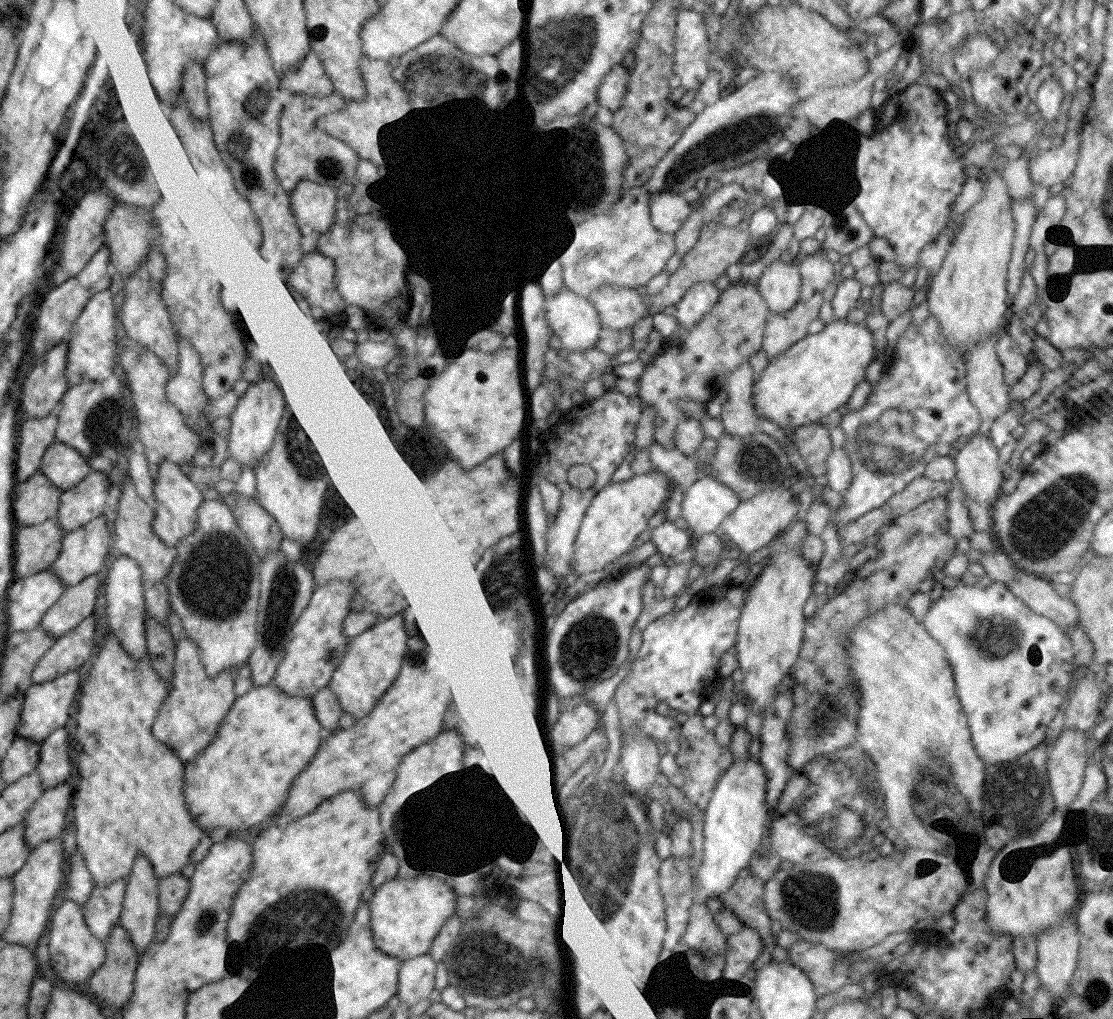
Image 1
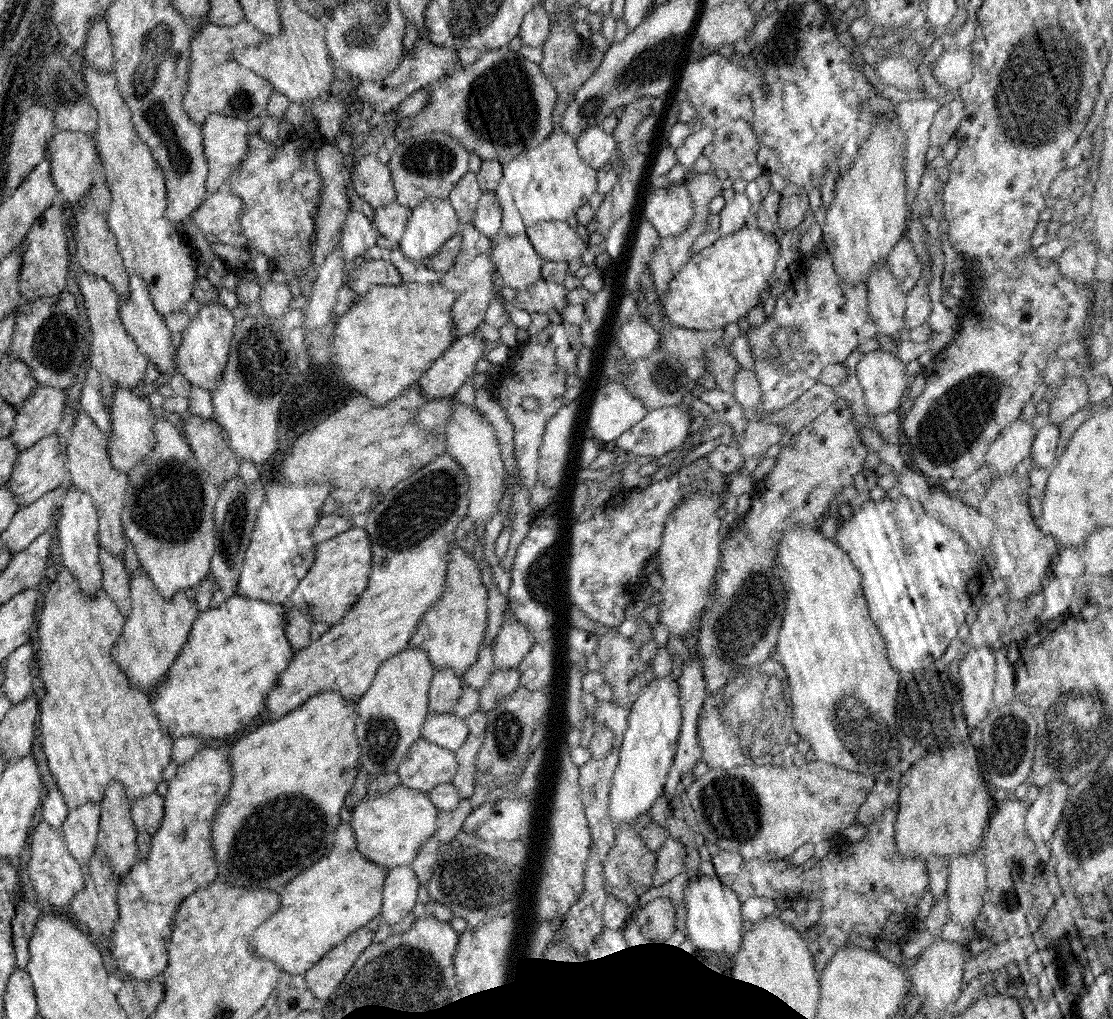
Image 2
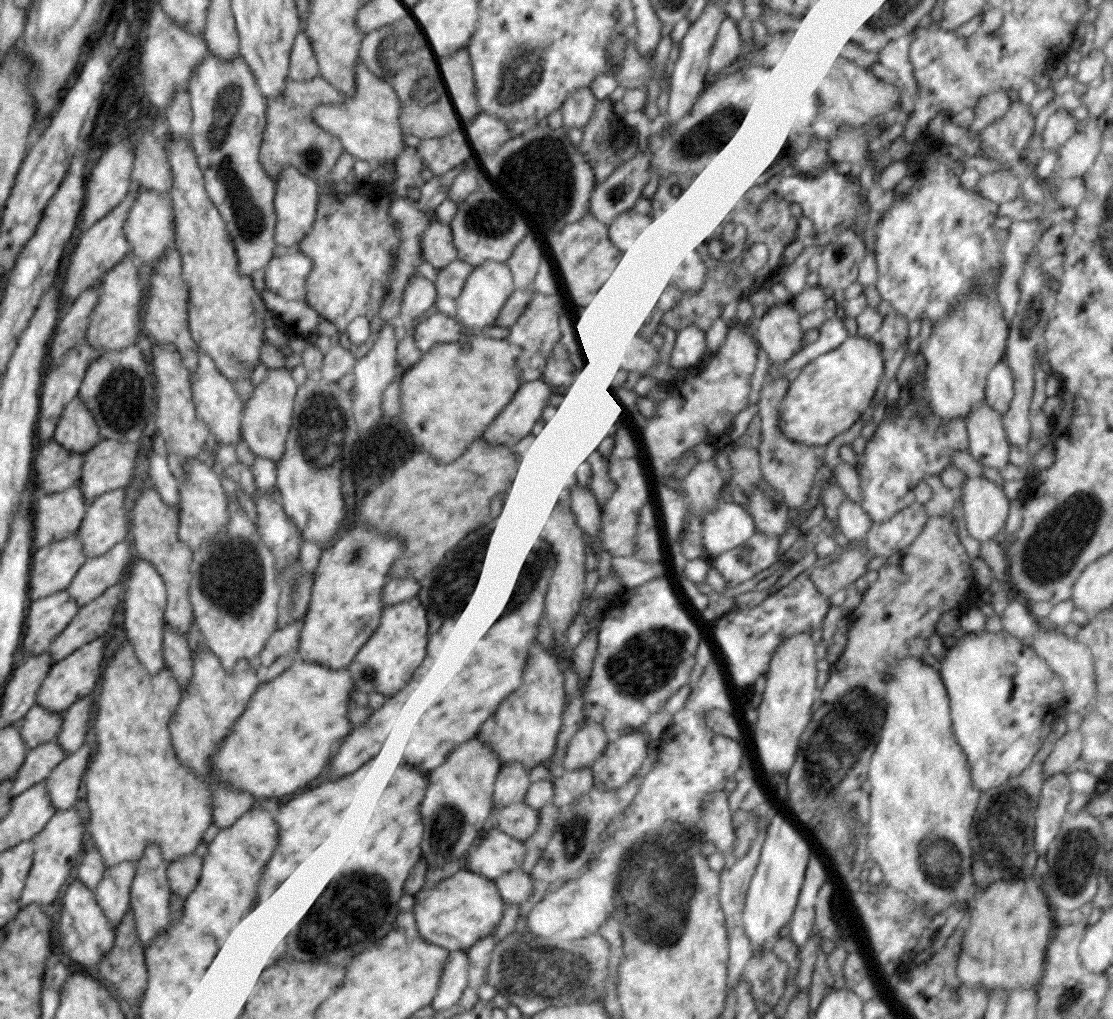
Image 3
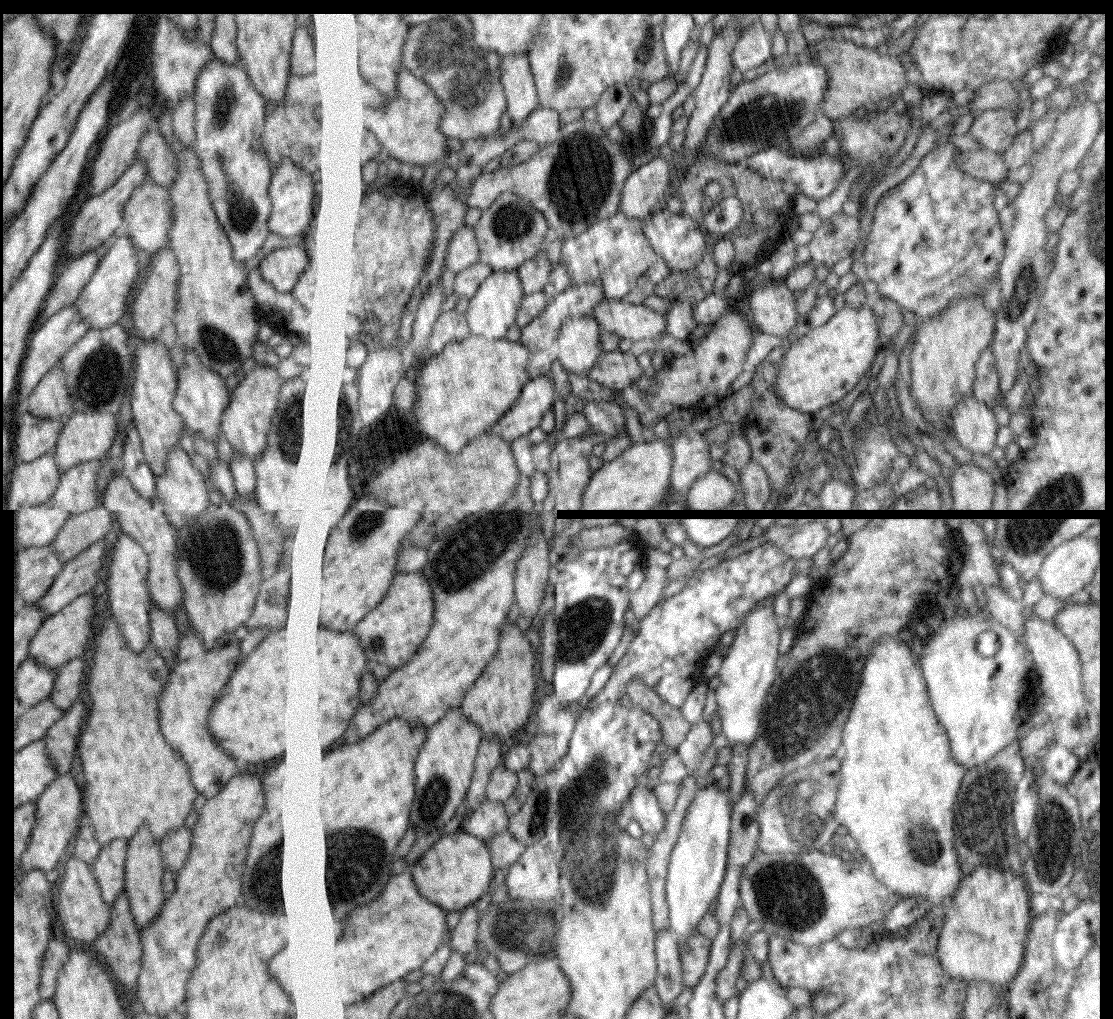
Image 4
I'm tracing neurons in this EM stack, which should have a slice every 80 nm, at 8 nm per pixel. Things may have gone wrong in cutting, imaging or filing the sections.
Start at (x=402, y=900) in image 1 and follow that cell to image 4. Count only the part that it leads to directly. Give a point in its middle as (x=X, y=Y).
(x=458, y=869)

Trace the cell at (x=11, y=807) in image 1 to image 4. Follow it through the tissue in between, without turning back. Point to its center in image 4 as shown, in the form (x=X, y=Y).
(x=31, y=728)

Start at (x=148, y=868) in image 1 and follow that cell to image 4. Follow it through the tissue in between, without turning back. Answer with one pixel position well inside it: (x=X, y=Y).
(x=144, y=870)

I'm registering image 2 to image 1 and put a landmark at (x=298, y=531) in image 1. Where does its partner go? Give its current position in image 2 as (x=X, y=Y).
(x=251, y=441)

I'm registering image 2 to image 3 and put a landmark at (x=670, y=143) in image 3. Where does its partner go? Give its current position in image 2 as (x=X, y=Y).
(x=630, y=62)

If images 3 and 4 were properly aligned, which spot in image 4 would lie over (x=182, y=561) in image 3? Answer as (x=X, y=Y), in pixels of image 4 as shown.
(x=158, y=526)

